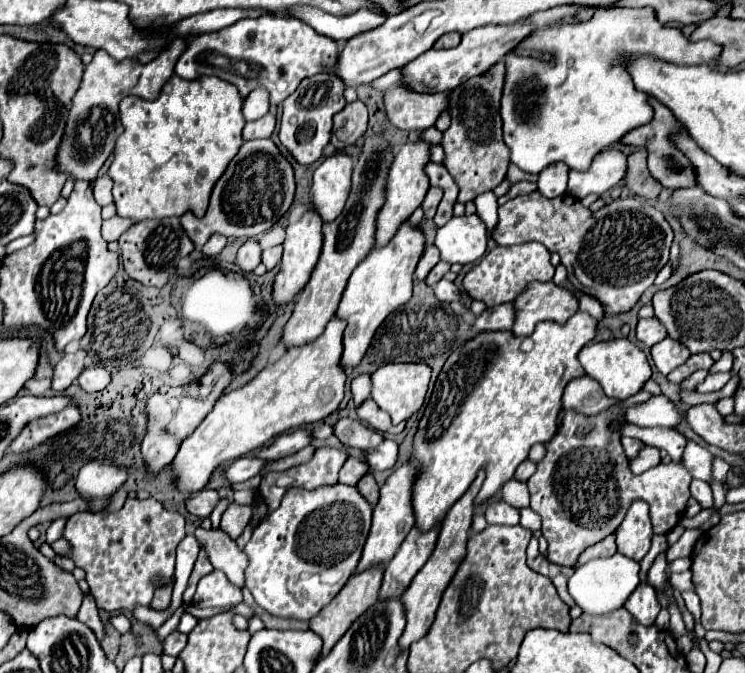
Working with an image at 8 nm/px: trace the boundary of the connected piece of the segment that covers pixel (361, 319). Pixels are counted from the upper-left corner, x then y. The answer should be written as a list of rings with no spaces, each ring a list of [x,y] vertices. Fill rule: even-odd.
[[[408,222],[400,226],[400,232],[380,250],[370,250],[364,262],[356,266],[352,272],[348,286],[342,294],[340,306],[334,314],[334,318],[346,320],[344,330],[344,352],[340,360],[340,368],[356,368],[360,360],[364,358],[364,352],[368,352],[372,336],[376,334],[376,328],[396,310],[400,304],[406,304],[412,298],[412,282],[414,282],[414,268],[424,252],[424,236],[420,230],[412,228]]]

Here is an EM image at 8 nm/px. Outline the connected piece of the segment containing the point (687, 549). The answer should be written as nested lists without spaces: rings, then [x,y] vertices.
[[[698,528],[687,529],[680,539],[667,551],[666,559],[668,564],[677,558],[690,557],[696,539],[698,540],[702,534],[703,532]]]

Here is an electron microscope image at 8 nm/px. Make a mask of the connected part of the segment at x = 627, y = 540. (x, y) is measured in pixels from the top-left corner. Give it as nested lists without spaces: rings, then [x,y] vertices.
[[[634,500],[630,504],[626,518],[616,530],[618,552],[640,562],[650,548],[650,538],[652,538],[652,526],[648,516],[648,504],[644,500]]]

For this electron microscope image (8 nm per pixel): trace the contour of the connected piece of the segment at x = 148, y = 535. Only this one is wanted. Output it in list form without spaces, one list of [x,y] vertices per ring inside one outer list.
[[[126,498],[124,506],[106,516],[102,512],[78,512],[68,518],[64,538],[72,544],[72,560],[84,568],[90,592],[98,608],[106,612],[134,612],[136,606],[150,606],[154,580],[168,580],[174,574],[176,546],[186,536],[184,516],[166,510],[156,498]]]

